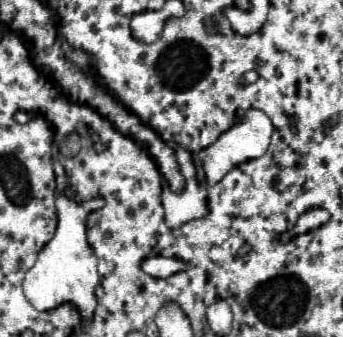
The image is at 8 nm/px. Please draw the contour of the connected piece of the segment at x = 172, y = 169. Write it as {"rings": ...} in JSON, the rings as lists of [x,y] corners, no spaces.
{"rings":[[[158,163],[158,171],[164,175],[172,191],[182,191],[185,187],[185,179],[178,169],[178,163]]]}

